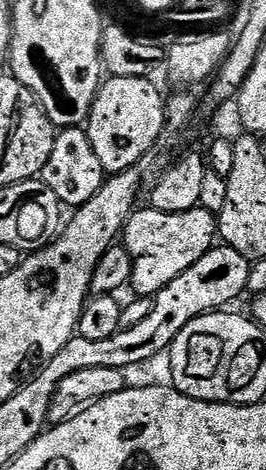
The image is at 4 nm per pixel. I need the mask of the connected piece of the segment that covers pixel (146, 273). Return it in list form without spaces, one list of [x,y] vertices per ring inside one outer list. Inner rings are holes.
[[[150,206],[140,207],[132,212],[131,219],[127,221],[127,227],[121,233],[122,243],[128,254],[134,260],[130,287],[135,287],[136,297],[154,297],[165,286],[191,266],[209,251],[217,240],[217,216],[202,206],[189,210],[188,212],[159,212]]]

